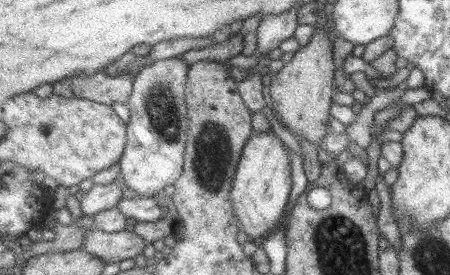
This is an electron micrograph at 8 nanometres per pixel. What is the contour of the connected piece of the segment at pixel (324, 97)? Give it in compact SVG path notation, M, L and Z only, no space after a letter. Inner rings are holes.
M315 28L309 42L297 50L287 64L278 71L271 82L271 100L278 118L290 132L319 148L322 138L328 134L328 106L332 98L332 52L330 38L324 28Z

